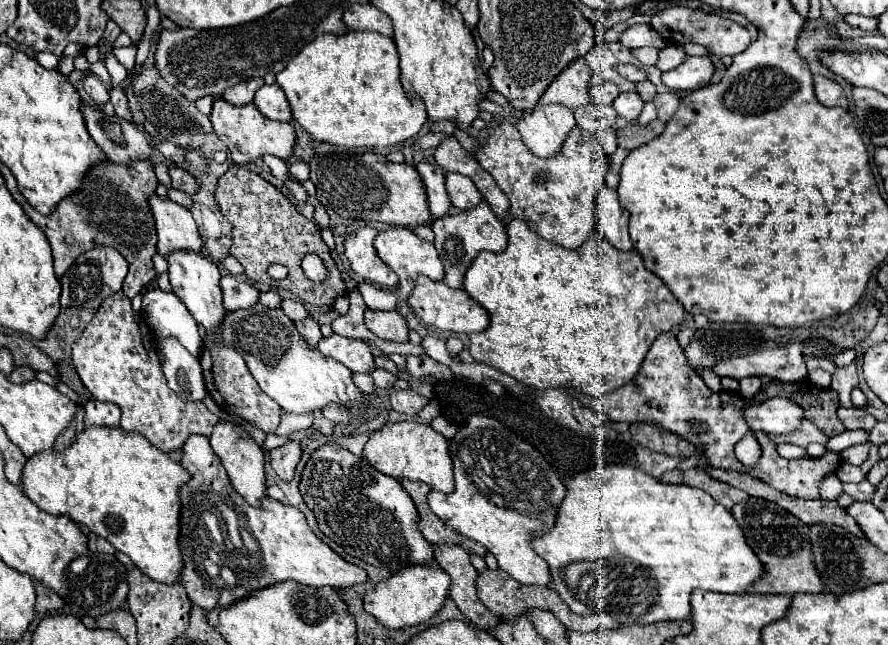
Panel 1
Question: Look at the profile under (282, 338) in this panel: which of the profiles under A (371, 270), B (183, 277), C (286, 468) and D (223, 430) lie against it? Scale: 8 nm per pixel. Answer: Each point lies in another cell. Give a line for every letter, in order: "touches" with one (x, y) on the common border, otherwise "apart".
A: apart
B: touches (217, 325)
C: apart
D: apart

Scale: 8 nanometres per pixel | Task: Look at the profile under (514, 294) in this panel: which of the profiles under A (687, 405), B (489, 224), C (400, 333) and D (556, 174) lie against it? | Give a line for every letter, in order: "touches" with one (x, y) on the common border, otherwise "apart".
A: touches (634, 376)
B: touches (487, 250)
C: apart
D: touches (546, 238)

